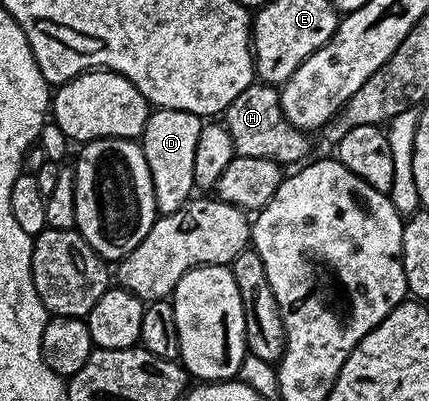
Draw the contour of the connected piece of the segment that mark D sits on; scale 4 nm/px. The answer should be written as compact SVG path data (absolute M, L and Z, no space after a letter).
M151 109L140 135L144 160L148 160L148 172L152 176L152 188L159 215L176 212L190 201L195 193L192 167L196 161L196 140L200 140L204 122L199 115L187 110Z

